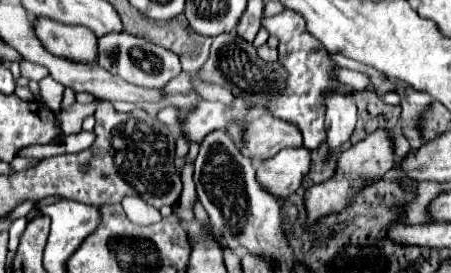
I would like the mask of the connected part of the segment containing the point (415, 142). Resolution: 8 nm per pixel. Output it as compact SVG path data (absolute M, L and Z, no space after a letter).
M395 82L395 92L401 98L401 108L403 108L403 134L409 138L411 148L419 148L423 144L419 130L417 130L417 122L421 112L427 108L427 104L433 100L429 94L419 92L415 88L411 88L409 84L403 82Z

